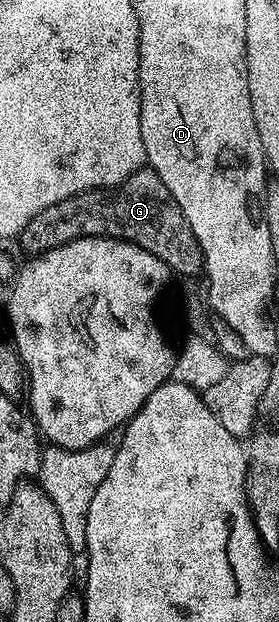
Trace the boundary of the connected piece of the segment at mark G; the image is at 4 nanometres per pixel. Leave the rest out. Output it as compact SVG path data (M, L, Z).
M148 167L137 169L122 185L104 191L80 193L47 207L47 211L39 211L39 215L35 215L35 219L31 219L31 223L27 223L27 227L19 234L19 242L23 248L30 249L30 254L37 255L54 245L74 241L77 237L118 237L121 241L129 241L132 245L143 247L143 251L151 251L155 259L163 262L174 274L182 273L185 279L200 274L203 269L201 248L183 211L175 199L171 199L171 191L163 187L163 179L159 179L155 170Z

